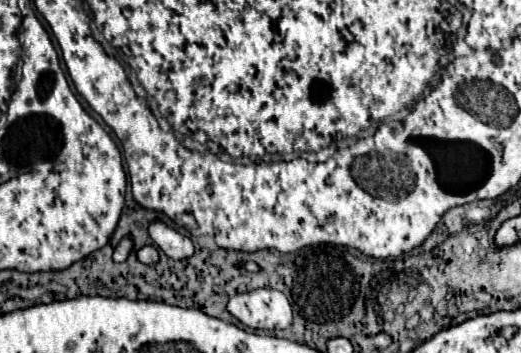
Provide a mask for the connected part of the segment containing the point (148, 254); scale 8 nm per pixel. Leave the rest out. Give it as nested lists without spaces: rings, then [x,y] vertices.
[[[145,245],[145,247],[137,249],[137,259],[139,259],[141,263],[147,263],[147,265],[151,265],[151,263],[157,263],[159,255],[157,255],[157,249],[155,249],[153,245]]]

